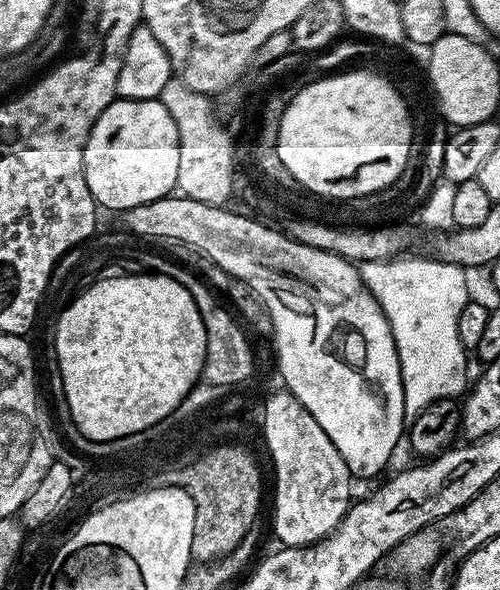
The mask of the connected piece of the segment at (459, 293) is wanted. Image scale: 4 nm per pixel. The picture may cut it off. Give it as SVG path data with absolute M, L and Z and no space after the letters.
M405 256L387 261L362 261L359 268L362 283L381 304L393 332L401 364L405 412L416 415L436 400L457 399L466 392L467 350L459 343L459 311L471 300L471 293L462 266L432 256Z

